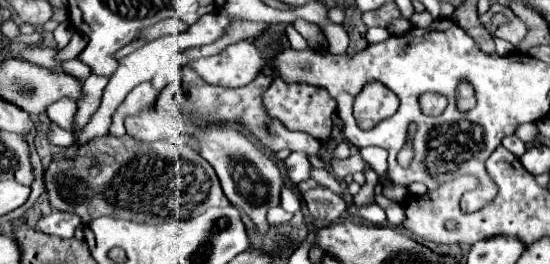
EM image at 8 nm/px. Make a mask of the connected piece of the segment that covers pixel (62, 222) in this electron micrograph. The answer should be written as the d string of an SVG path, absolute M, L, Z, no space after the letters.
M52 211L50 215L46 215L38 221L38 229L42 233L56 235L56 237L62 237L62 239L74 237L76 227L80 227L80 225L82 225L82 219L78 215L64 213L64 211Z

